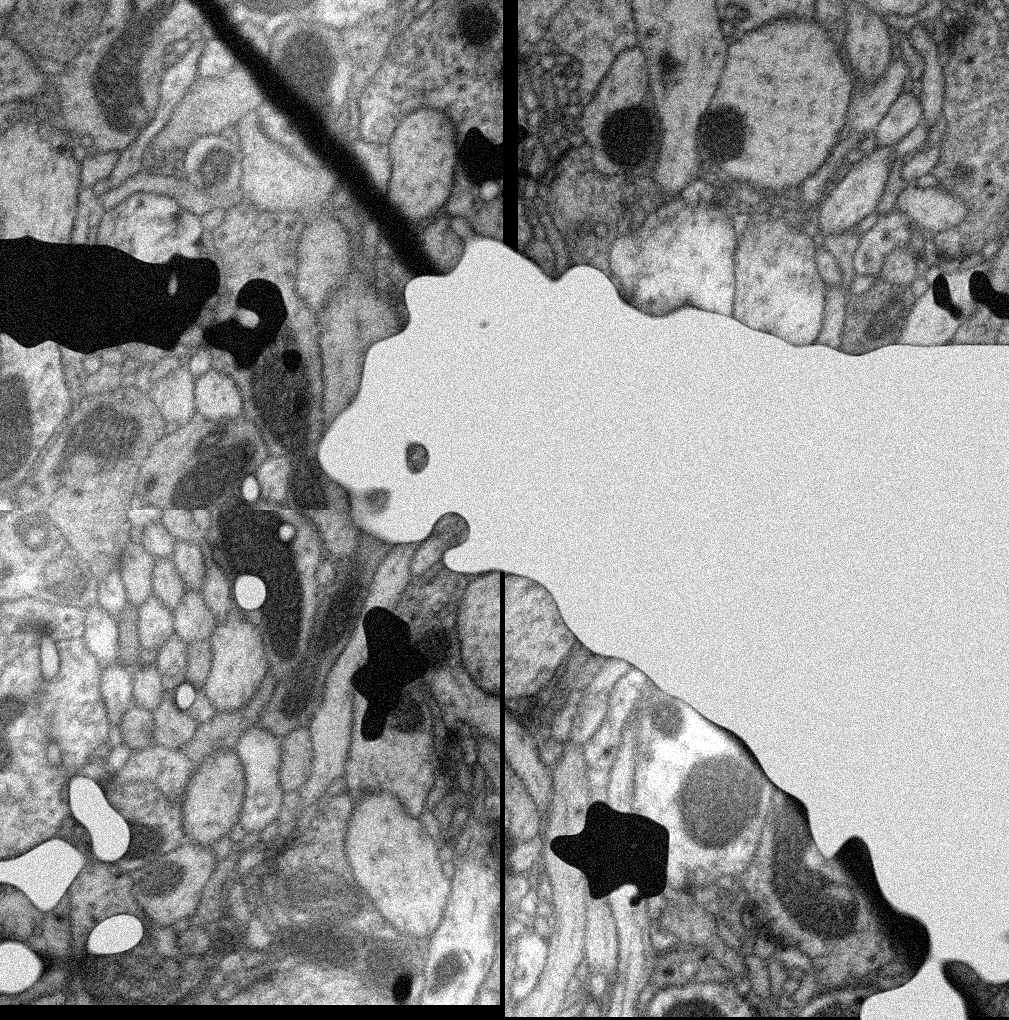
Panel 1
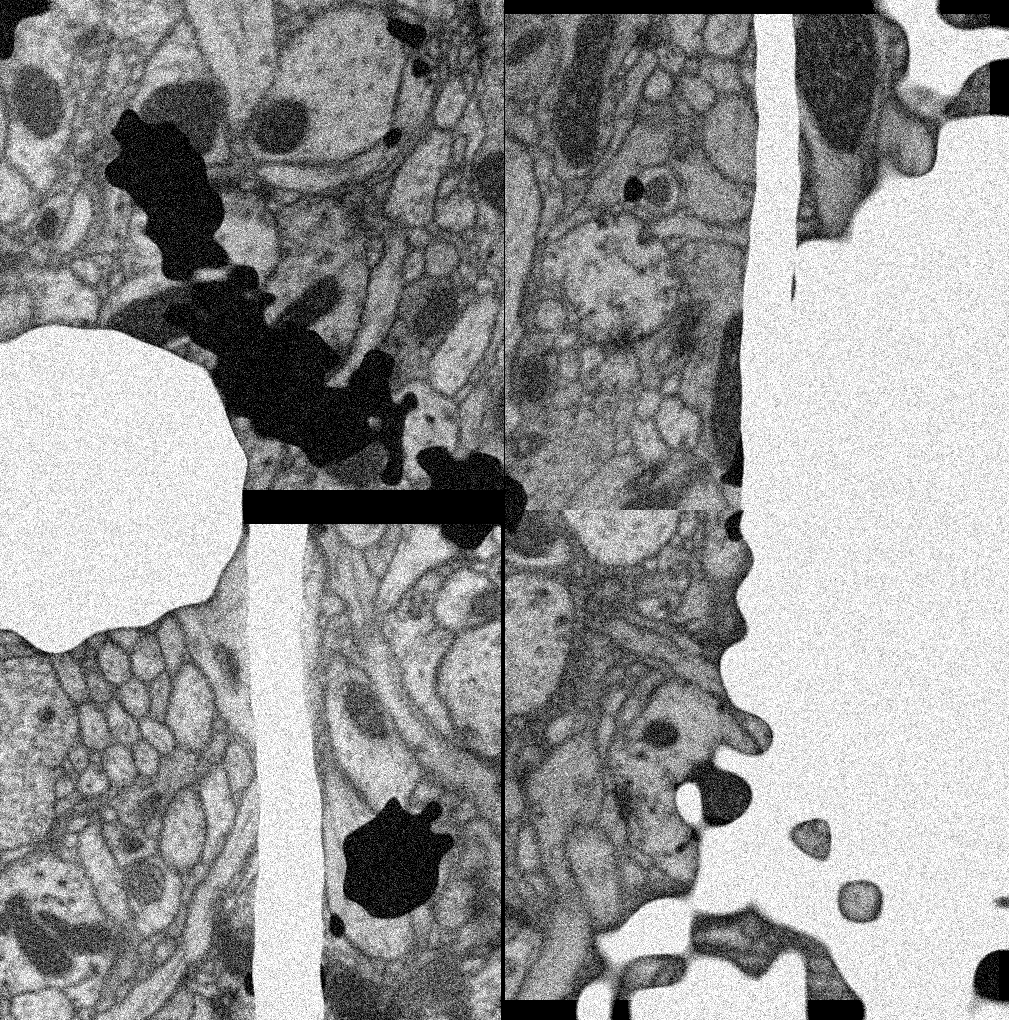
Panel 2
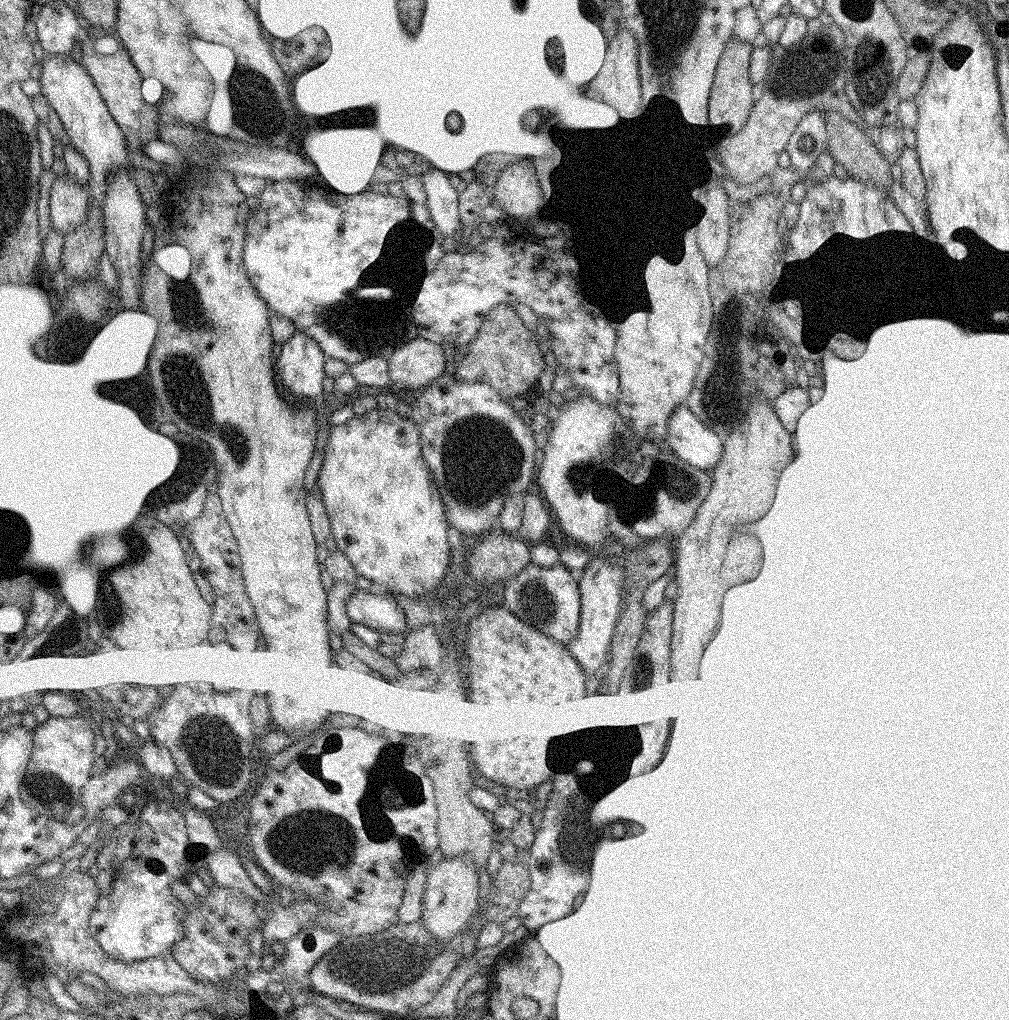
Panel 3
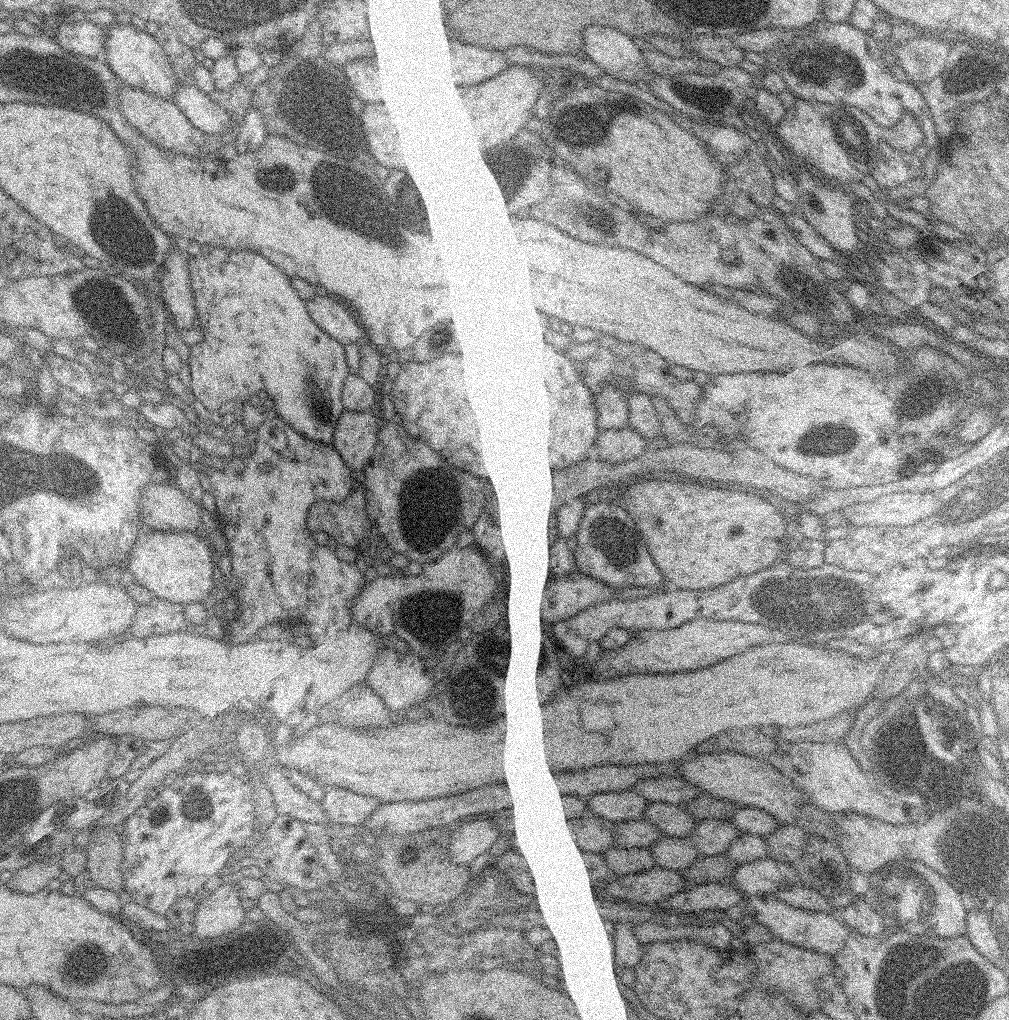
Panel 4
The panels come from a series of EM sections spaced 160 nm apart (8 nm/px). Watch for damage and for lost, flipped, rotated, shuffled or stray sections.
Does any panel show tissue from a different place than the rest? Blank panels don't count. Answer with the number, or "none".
none

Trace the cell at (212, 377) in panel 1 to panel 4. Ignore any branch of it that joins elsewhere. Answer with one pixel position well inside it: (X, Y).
(347, 808)

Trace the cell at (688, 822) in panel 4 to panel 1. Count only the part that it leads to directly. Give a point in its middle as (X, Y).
(193, 622)

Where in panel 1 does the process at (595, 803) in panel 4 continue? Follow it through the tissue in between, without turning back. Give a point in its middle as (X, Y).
(187, 558)

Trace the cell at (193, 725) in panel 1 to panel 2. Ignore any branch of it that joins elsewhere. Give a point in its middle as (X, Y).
(146, 758)

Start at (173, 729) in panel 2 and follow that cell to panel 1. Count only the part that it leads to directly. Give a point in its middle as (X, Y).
(238, 664)

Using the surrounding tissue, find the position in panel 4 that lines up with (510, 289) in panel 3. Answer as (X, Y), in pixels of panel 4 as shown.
(286, 523)

